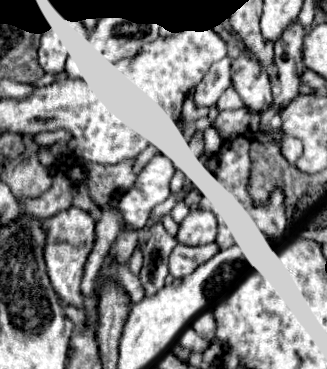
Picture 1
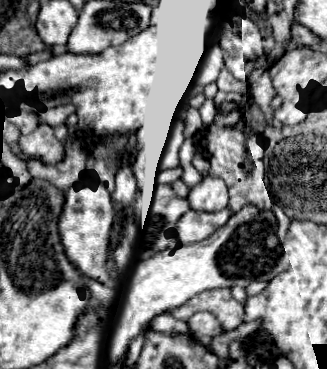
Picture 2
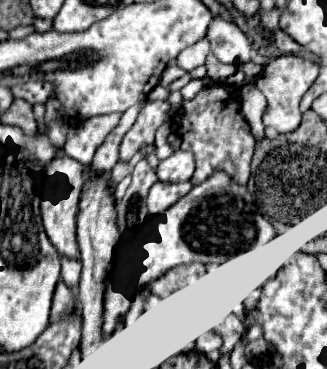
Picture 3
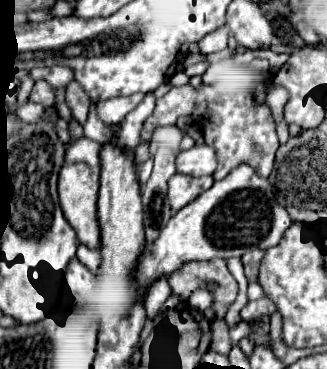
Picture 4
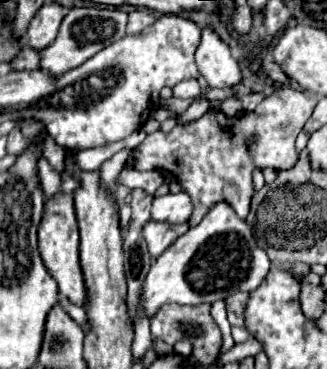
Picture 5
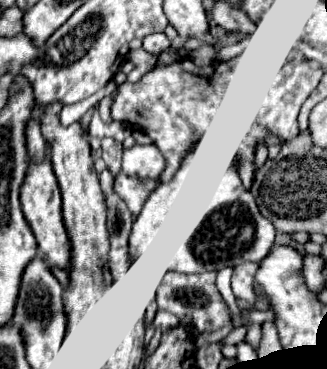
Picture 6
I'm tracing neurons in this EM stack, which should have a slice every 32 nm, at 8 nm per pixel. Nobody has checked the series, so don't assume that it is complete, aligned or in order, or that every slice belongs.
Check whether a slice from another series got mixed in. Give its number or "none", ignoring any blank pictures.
none

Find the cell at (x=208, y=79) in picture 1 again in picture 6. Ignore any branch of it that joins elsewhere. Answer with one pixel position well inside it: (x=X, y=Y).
(x=155, y=44)

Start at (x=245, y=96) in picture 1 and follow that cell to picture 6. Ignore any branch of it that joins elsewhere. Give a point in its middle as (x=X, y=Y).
(x=182, y=5)

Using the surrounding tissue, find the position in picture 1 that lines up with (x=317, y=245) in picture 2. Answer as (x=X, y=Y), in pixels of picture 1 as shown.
(x=301, y=262)

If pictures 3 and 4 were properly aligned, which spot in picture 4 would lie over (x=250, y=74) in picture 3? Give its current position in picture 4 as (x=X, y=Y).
(x=273, y=65)

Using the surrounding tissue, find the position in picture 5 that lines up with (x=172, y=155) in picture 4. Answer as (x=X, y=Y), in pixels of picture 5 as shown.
(x=148, y=202)

